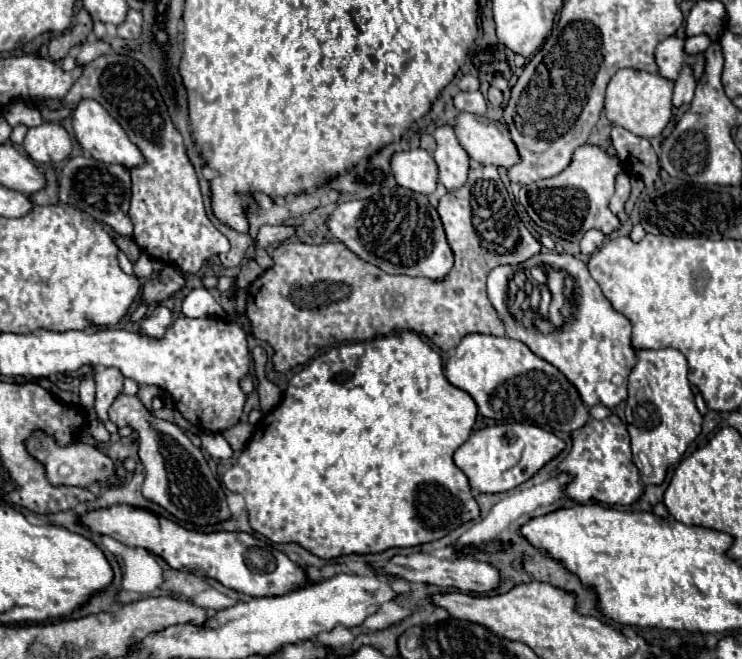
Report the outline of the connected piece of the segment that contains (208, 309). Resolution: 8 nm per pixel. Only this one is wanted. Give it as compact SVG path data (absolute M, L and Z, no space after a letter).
M196 288L196 290L192 290L184 298L184 302L182 302L182 314L188 316L188 318L208 318L208 316L222 318L224 310L210 296L210 292L206 288Z

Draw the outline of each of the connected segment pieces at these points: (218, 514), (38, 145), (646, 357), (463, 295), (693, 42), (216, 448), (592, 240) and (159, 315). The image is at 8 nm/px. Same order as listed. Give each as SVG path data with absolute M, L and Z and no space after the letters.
M124 392L116 396L108 410L108 416L118 428L130 426L138 430L138 456L146 472L142 494L148 500L160 504L176 518L198 526L216 524L230 516L224 490L212 476L202 450L196 448L176 424L156 418L150 410L146 410L136 394L128 396Z
M42 122L40 126L30 128L22 146L27 155L40 164L62 162L72 154L72 140L56 122Z
M636 348L636 366L628 376L626 426L630 434L632 458L644 484L660 484L666 468L676 464L688 444L702 430L702 416L696 410L694 394L688 382L686 356L676 348Z
M484 166L478 170L472 168L466 184L442 196L436 210L440 214L448 244L454 252L454 266L442 280L390 276L384 270L358 258L342 242L330 242L322 246L300 242L280 244L272 254L274 264L250 284L246 306L246 316L250 312L248 320L252 324L252 334L274 348L274 368L278 372L288 372L294 366L308 362L316 354L316 350L324 350L334 342L364 342L376 336L392 334L394 330L412 330L424 334L440 350L446 352L454 350L468 334L504 336L504 324L486 296L486 276L496 266L522 264L528 258L536 256L542 248L540 242L520 222L496 166Z
M698 34L698 36L692 36L692 38L686 38L686 52L704 52L710 44L710 36L708 34Z
M204 432L202 436L200 436L200 440L202 440L202 446L208 450L208 454L212 456L212 458L230 458L232 456L232 448L230 448L230 444L224 440L224 436L222 434L212 434L212 432Z
M588 230L588 232L582 236L582 240L580 240L580 250L590 256L590 254L604 242L604 238L606 238L606 236L604 236L600 230Z
M158 304L150 314L148 318L142 320L142 334L148 334L152 338L160 338L164 336L168 324L170 324L170 318L172 318L172 312L164 306L164 304Z

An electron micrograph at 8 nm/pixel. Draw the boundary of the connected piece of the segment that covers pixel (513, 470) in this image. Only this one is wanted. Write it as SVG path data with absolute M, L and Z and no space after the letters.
M496 424L472 432L472 436L456 450L454 462L468 476L470 486L478 492L506 492L530 480L542 466L556 458L566 444L552 432L532 424Z

